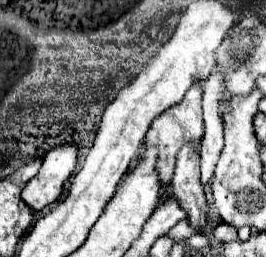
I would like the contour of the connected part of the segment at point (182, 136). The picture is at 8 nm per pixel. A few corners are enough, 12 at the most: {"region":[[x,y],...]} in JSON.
{"region":[[202,86],[164,110],[148,128],[158,172],[172,180],[182,144],[202,140]]}

